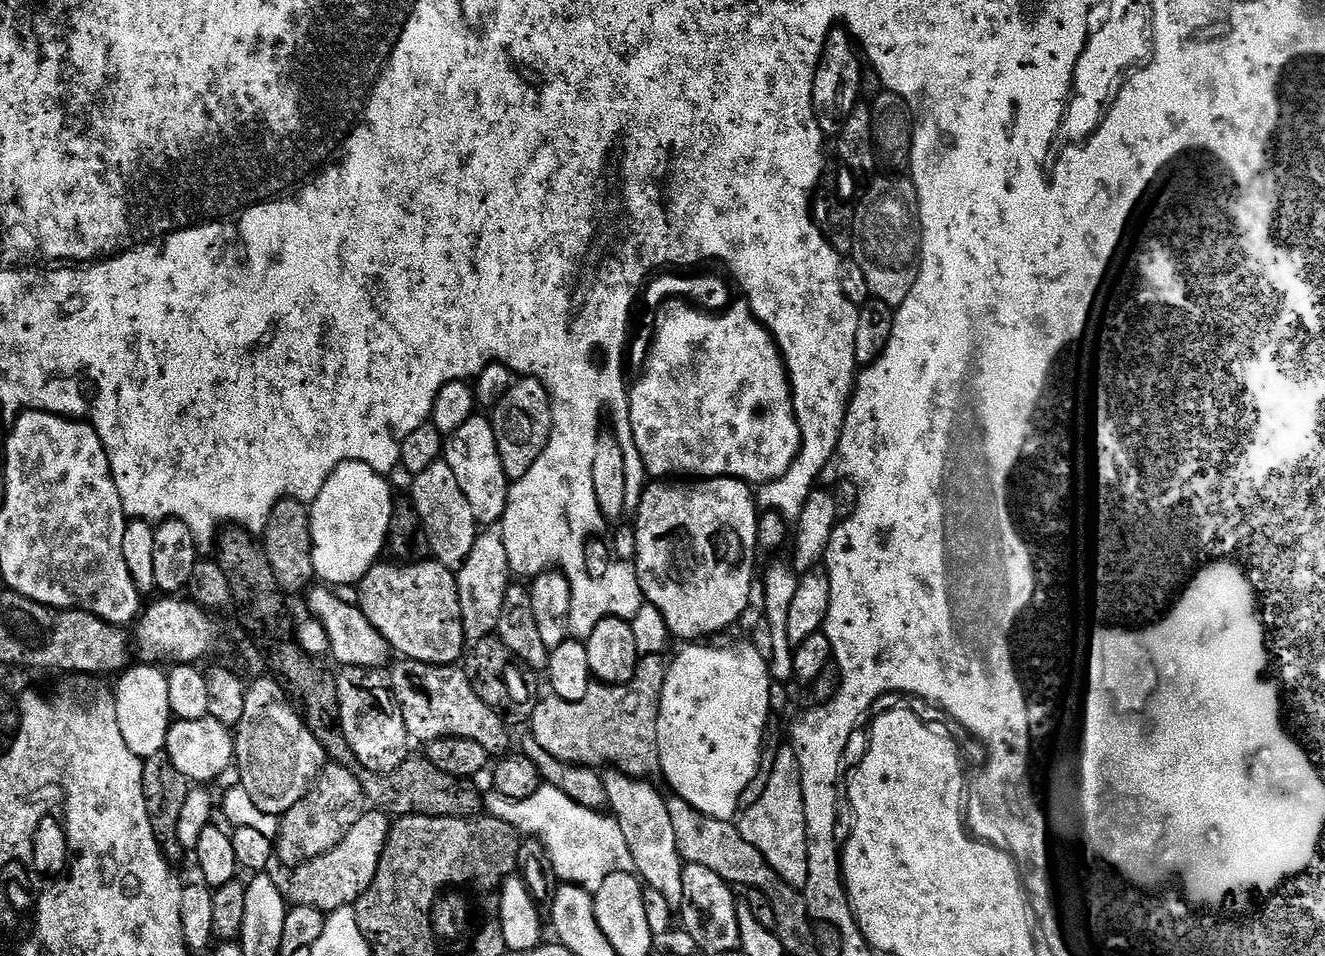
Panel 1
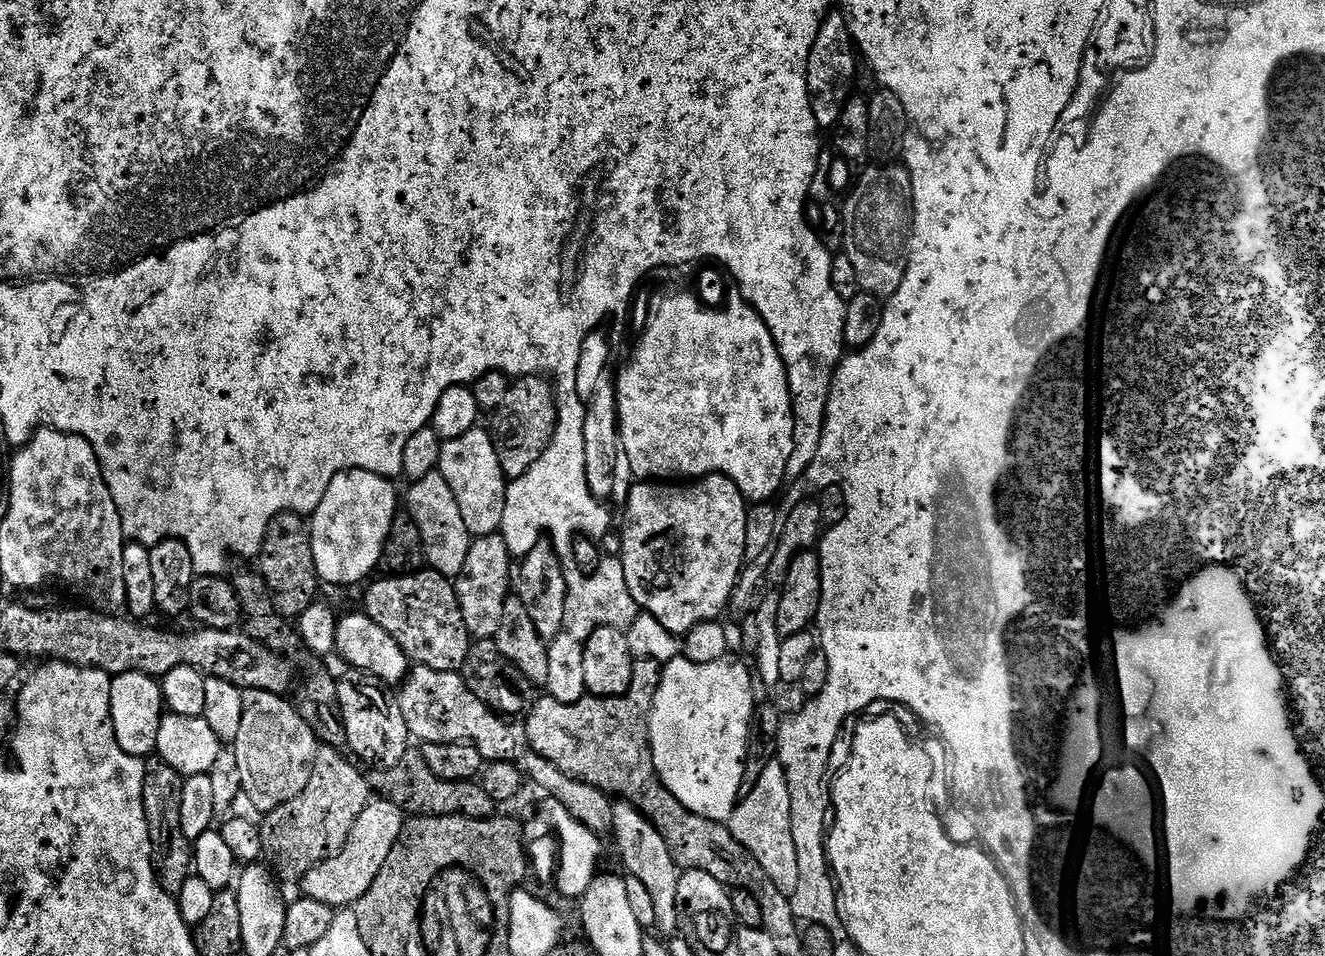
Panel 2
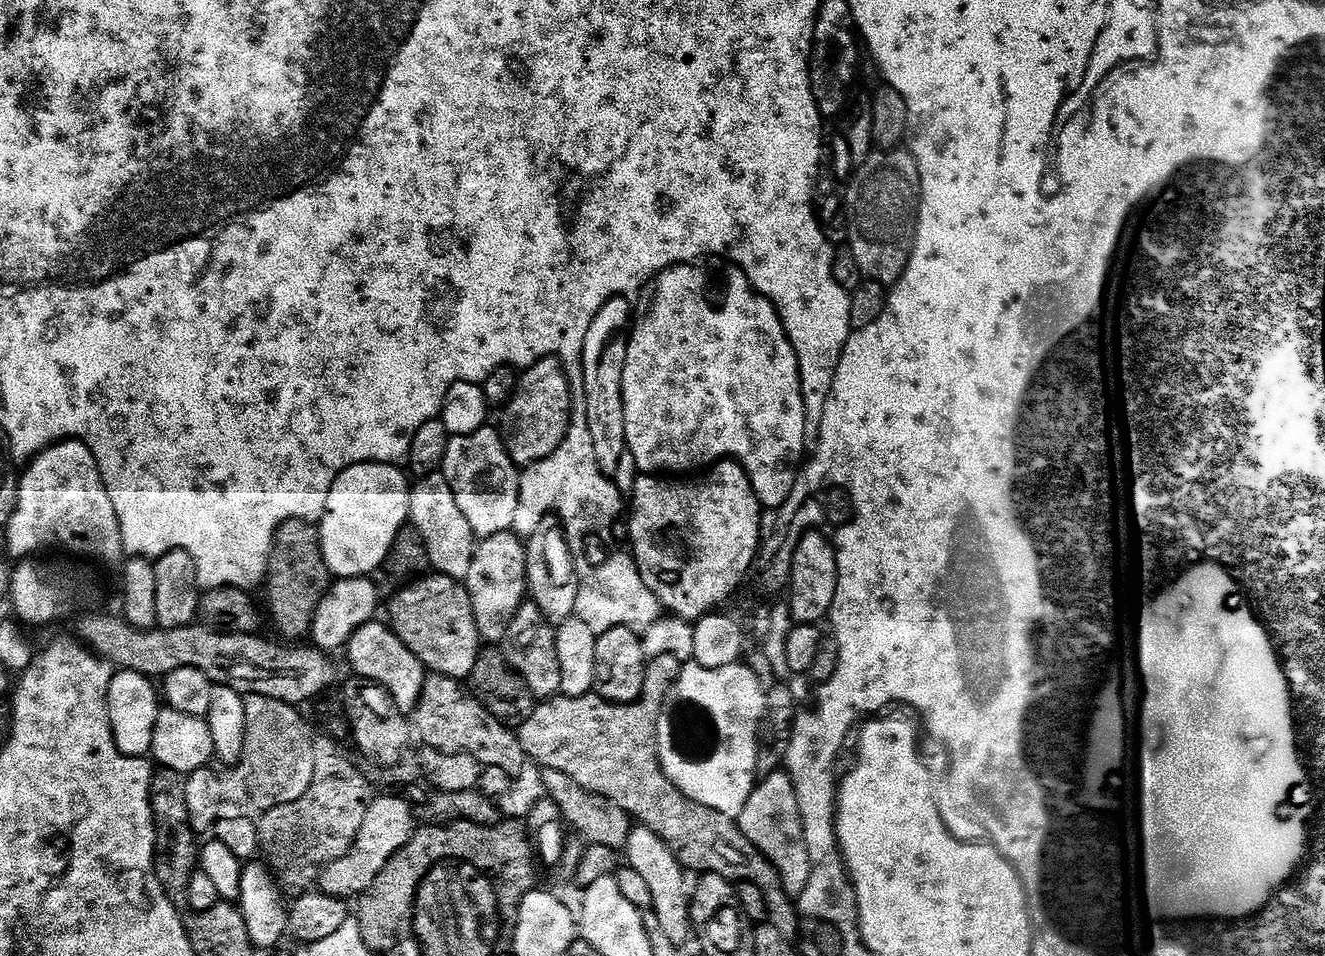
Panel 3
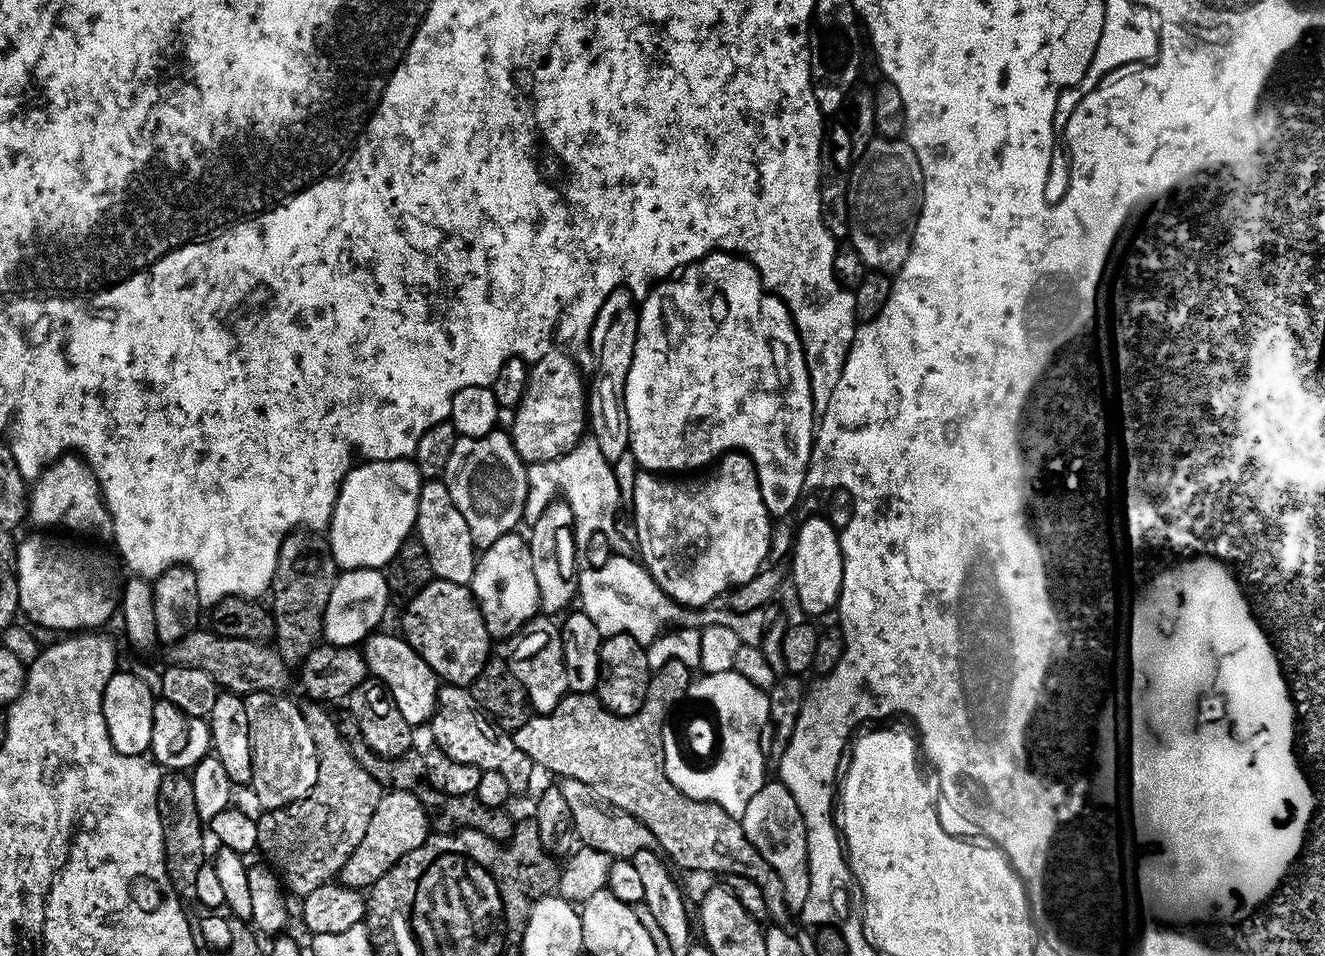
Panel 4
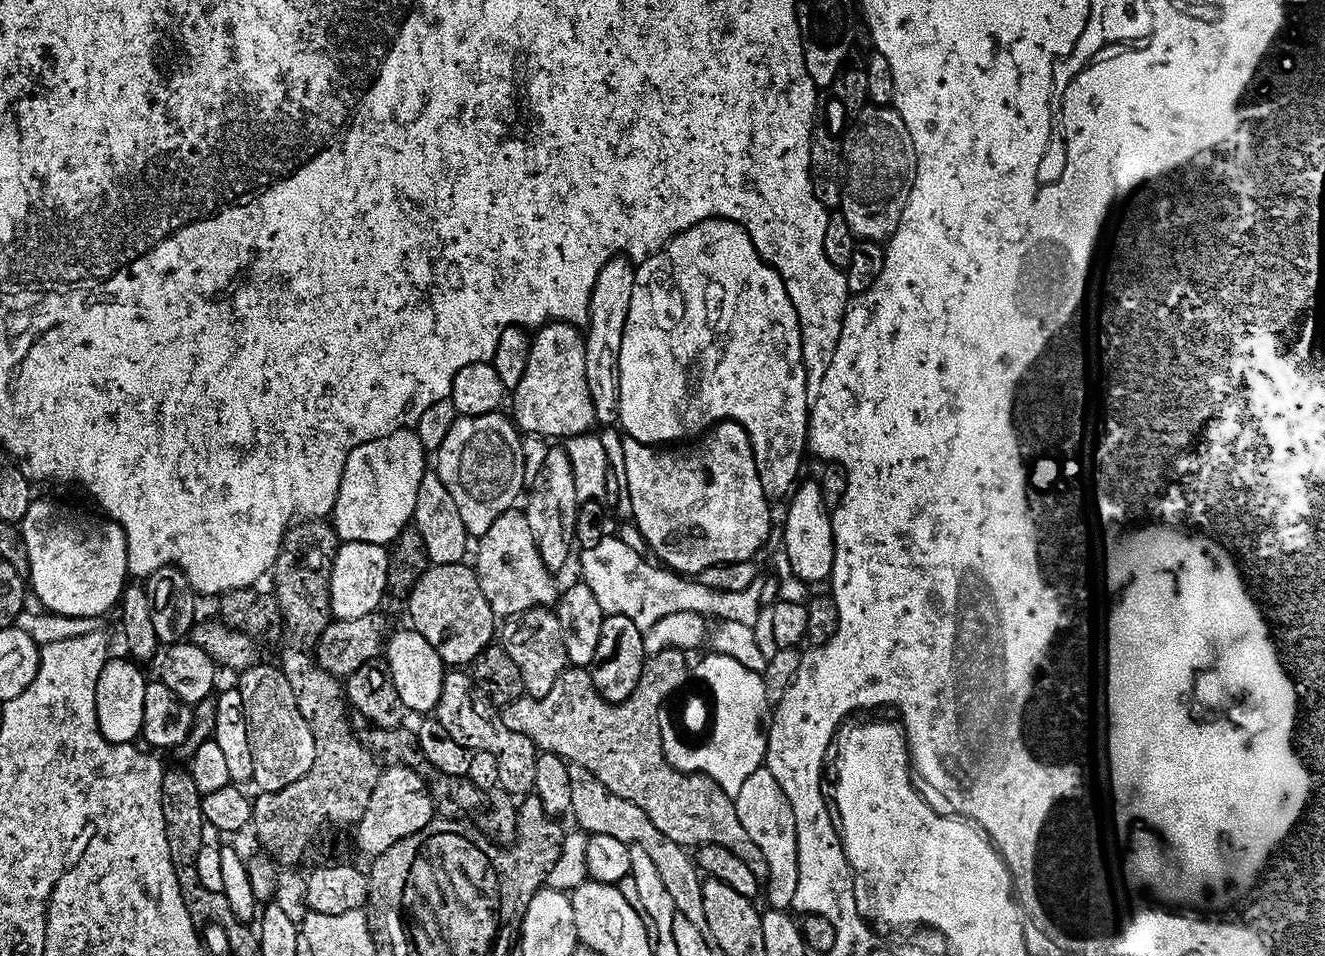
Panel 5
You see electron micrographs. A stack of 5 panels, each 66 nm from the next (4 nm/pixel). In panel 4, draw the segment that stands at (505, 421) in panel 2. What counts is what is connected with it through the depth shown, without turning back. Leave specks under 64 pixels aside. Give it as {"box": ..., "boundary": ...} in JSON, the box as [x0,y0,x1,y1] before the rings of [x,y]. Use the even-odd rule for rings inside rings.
{"box":[510,351,586,466],"boundary":[[[549,351],[531,365],[528,389],[520,407],[515,409],[516,421],[510,427],[514,446],[529,466],[561,459],[573,452],[586,436],[586,406],[579,400],[582,376],[577,361],[575,364],[570,357],[556,351]]]}

